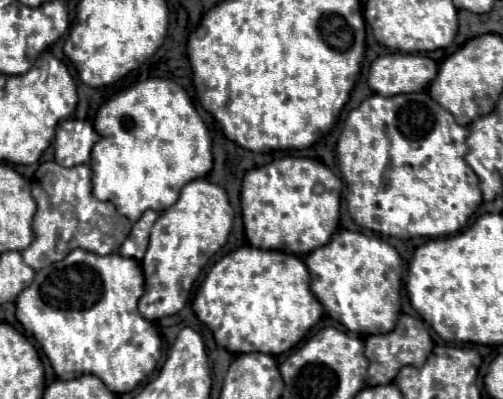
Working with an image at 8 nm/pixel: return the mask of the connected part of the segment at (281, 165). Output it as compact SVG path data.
M284 157L248 171L240 193L248 243L296 255L326 245L338 227L340 189L340 179L322 161L308 157Z

